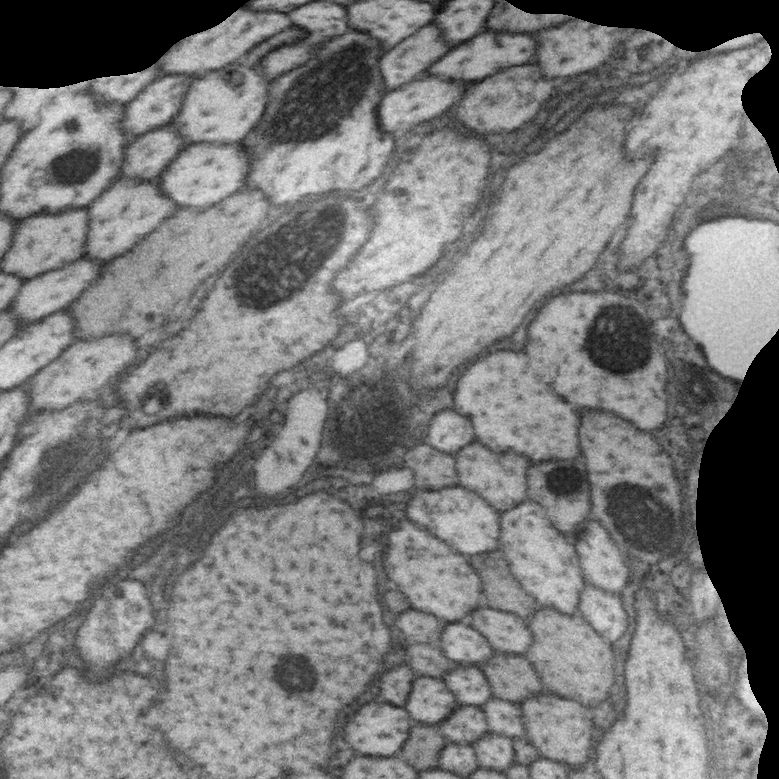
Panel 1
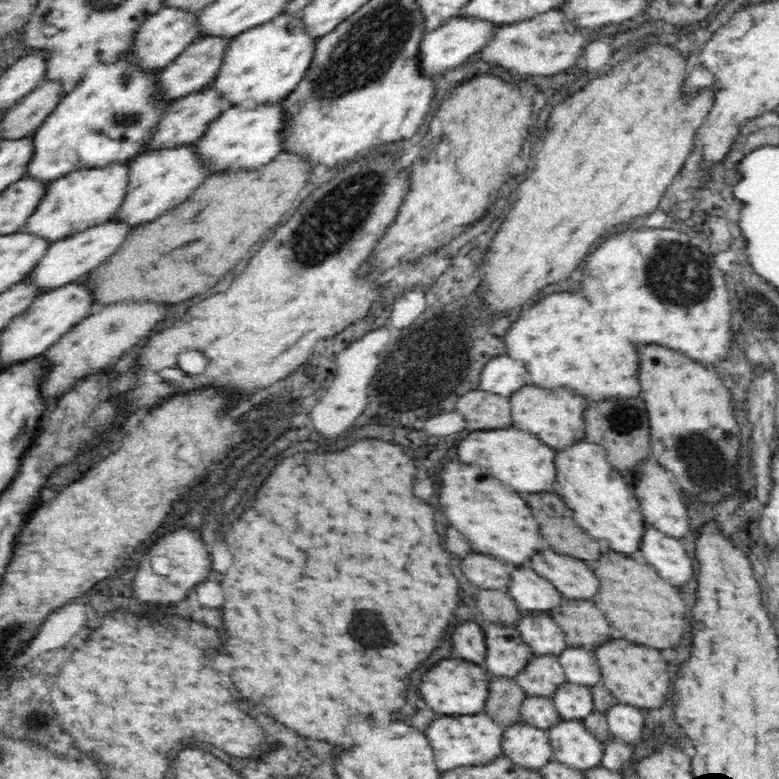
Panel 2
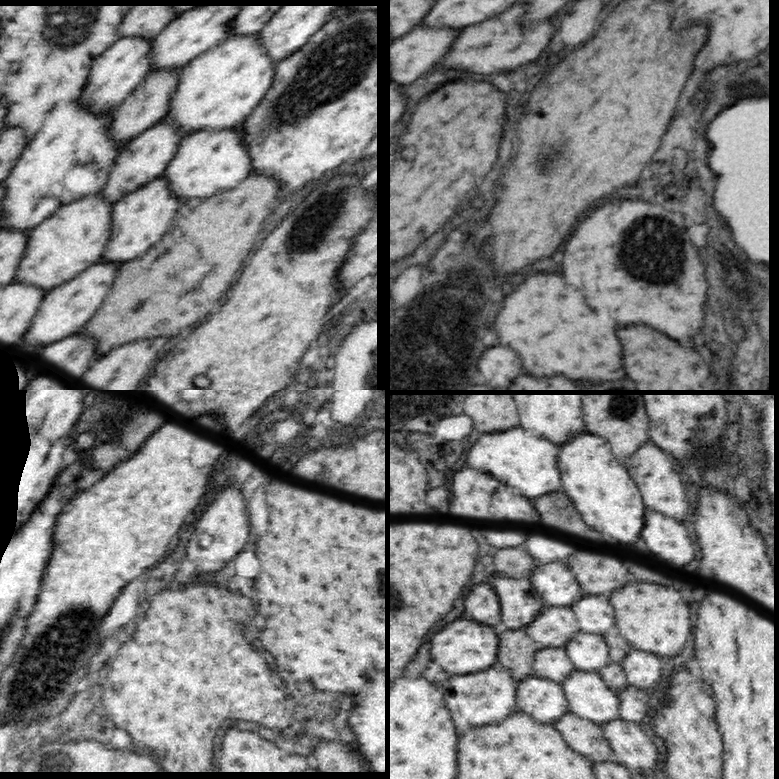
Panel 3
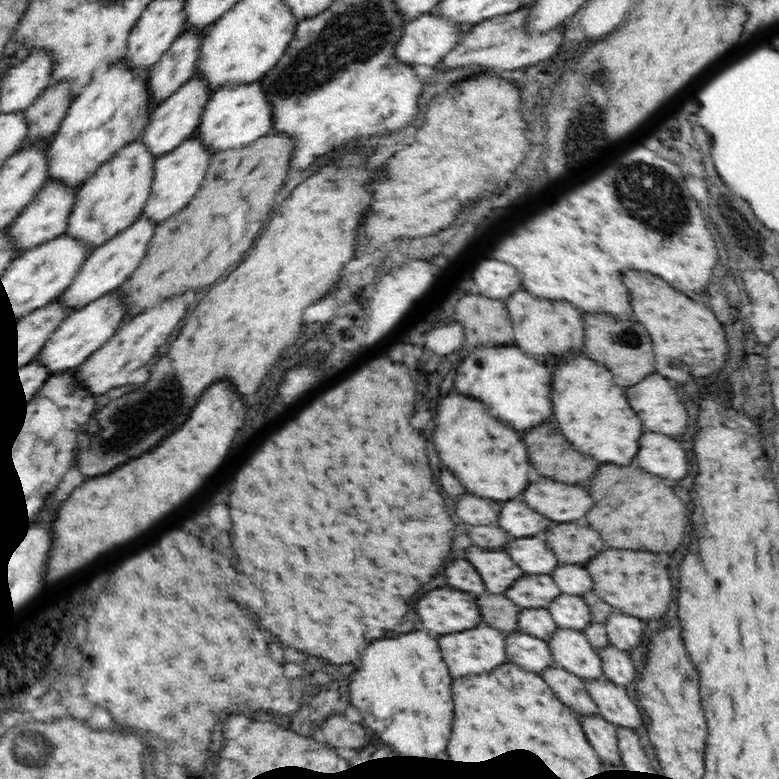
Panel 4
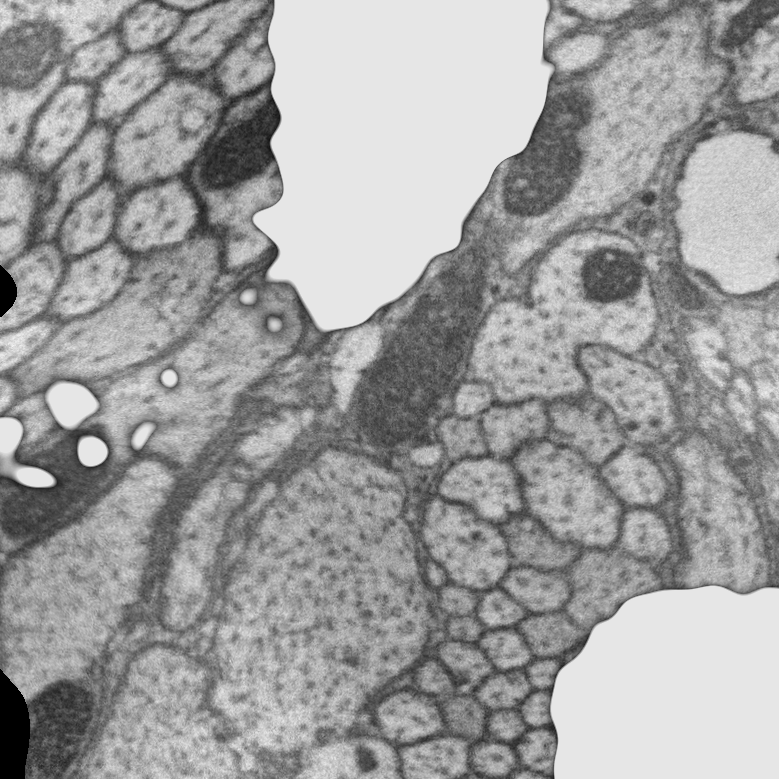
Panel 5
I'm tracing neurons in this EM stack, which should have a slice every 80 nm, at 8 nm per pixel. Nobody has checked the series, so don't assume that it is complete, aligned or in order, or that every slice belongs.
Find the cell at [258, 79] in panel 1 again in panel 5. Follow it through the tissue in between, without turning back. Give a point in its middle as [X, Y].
[169, 131]

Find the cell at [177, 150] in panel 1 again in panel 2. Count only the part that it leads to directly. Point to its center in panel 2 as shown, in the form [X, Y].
[188, 118]

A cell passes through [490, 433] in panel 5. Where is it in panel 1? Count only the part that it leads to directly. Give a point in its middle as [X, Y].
[502, 479]

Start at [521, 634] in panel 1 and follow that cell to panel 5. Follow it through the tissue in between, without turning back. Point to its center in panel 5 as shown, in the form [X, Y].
[543, 593]

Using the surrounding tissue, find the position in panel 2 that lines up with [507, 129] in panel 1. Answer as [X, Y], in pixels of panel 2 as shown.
[553, 66]

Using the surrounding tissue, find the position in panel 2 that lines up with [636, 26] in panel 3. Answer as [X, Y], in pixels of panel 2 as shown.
[660, 67]

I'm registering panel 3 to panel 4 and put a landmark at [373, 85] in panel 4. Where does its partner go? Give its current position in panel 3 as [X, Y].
[348, 124]

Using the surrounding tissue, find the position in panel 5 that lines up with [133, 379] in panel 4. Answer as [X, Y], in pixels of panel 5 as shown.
[42, 438]

